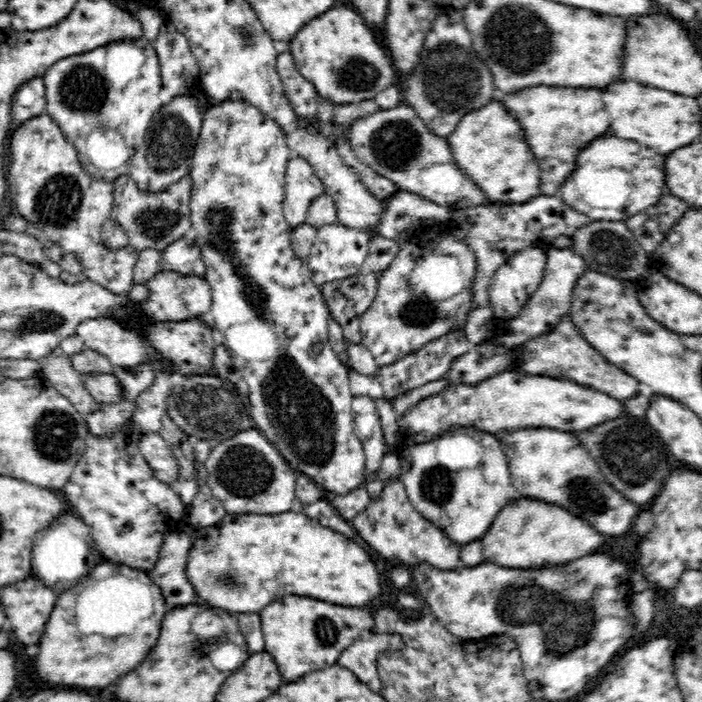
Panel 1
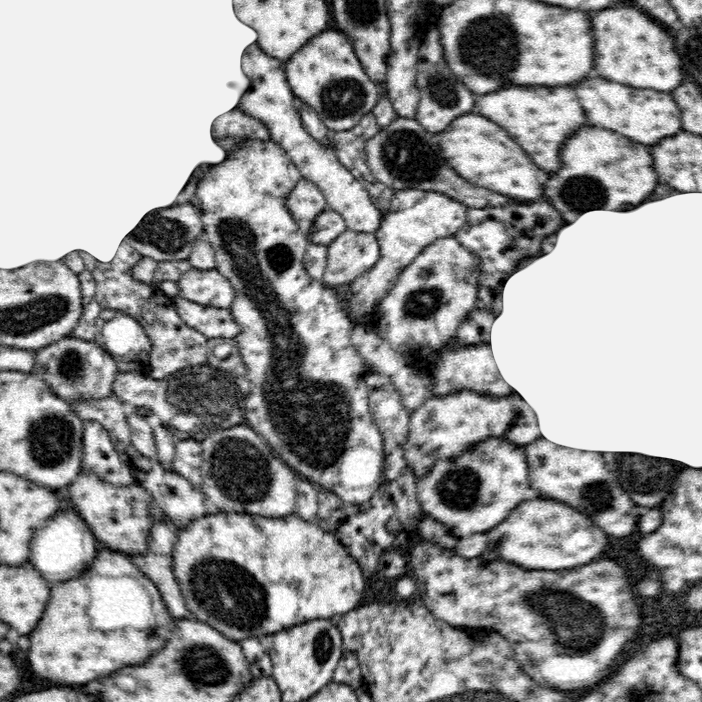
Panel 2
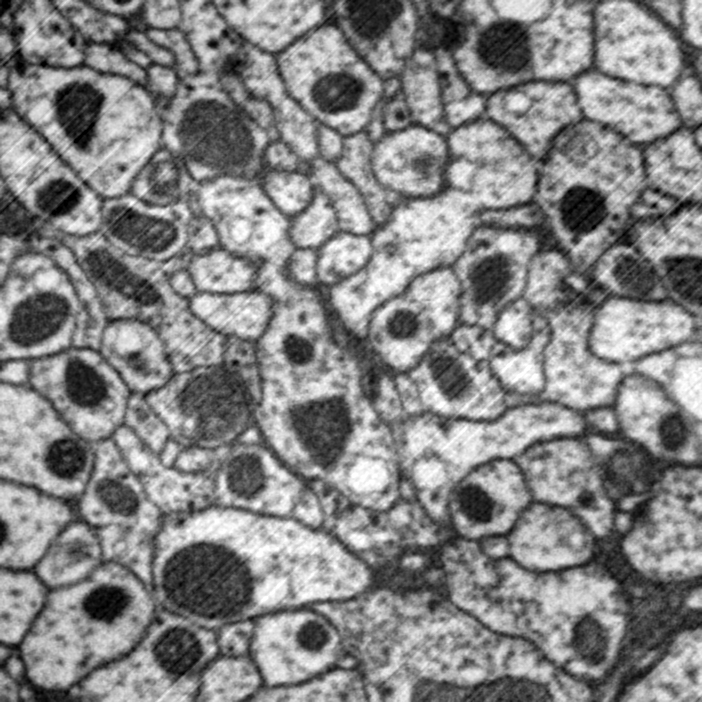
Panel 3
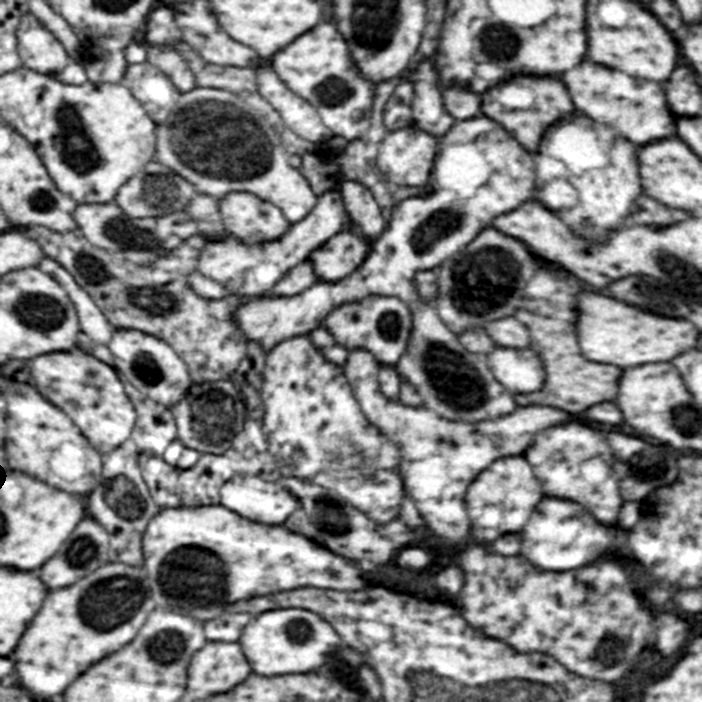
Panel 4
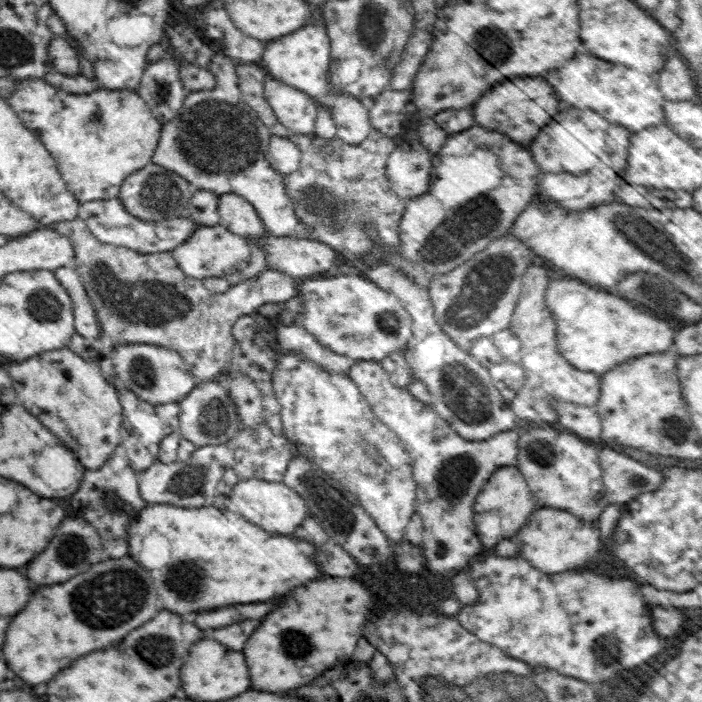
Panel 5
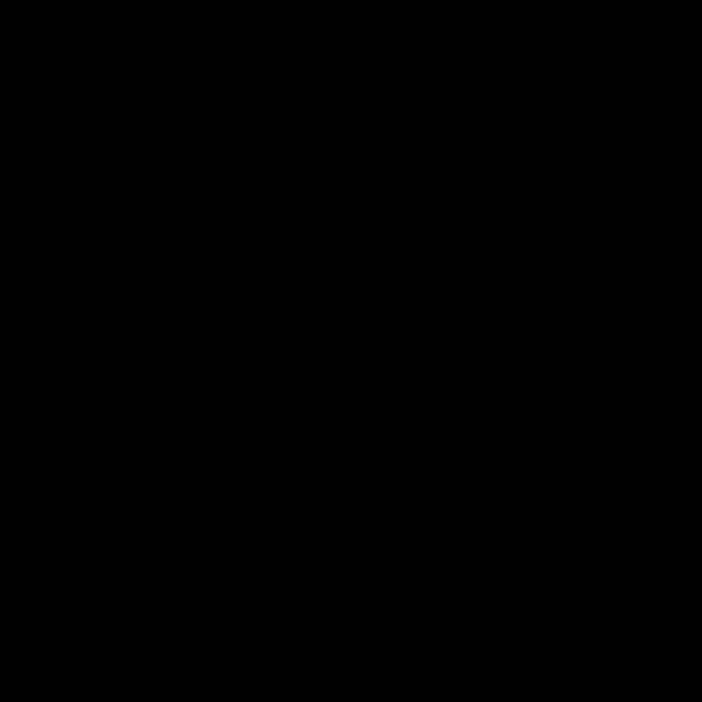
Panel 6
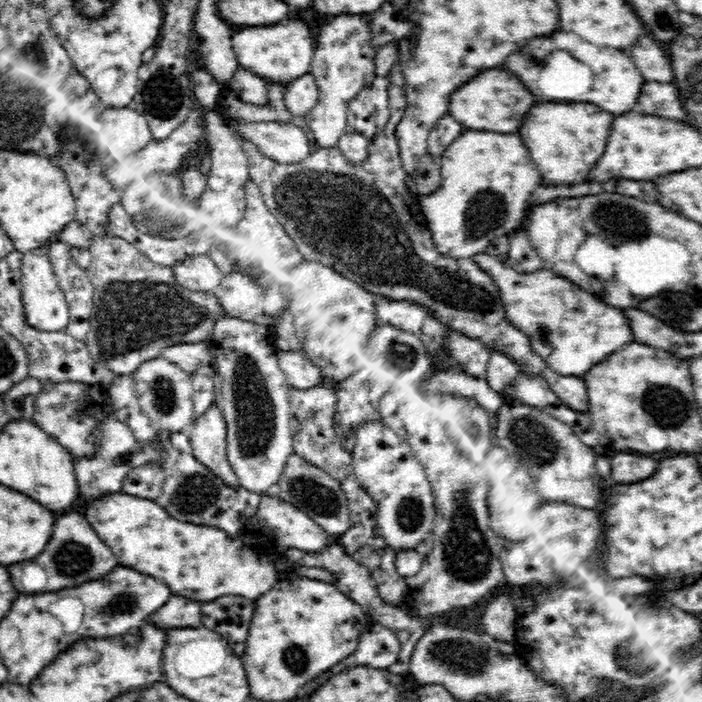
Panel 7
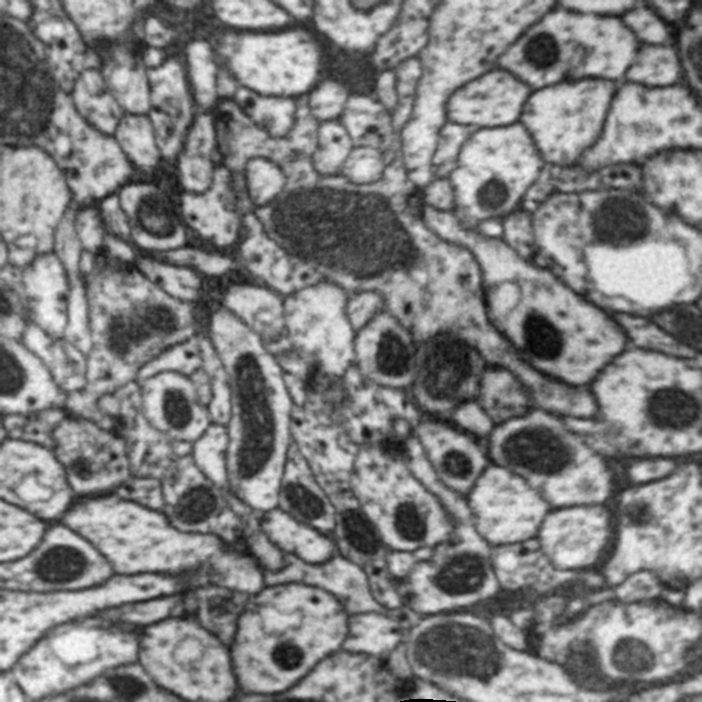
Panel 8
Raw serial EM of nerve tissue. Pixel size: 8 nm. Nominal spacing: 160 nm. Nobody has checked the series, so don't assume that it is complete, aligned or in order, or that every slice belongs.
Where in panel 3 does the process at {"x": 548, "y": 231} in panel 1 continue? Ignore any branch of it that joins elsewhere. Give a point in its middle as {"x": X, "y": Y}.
{"x": 493, "y": 273}

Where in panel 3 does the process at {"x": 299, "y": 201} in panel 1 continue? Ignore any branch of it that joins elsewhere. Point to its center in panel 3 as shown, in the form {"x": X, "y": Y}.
{"x": 215, "y": 138}

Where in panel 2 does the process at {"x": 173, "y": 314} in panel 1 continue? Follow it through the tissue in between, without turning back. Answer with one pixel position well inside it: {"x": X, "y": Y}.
{"x": 202, "y": 286}

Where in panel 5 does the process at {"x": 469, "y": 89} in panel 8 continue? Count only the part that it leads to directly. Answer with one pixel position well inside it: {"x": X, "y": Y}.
{"x": 521, "y": 108}

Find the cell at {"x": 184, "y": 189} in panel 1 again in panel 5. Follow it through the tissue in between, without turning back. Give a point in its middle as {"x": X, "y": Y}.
{"x": 108, "y": 219}

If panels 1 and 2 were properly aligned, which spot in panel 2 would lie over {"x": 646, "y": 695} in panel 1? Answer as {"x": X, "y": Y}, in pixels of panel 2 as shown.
{"x": 656, "y": 694}

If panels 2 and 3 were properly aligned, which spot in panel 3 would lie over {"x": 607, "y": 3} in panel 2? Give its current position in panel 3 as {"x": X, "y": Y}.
{"x": 616, "y": 2}

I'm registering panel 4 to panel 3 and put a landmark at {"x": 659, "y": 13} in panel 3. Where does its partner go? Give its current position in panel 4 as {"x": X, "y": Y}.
{"x": 658, "y": 13}

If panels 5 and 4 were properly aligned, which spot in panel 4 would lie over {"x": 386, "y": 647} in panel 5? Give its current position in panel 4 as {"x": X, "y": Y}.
{"x": 385, "y": 644}

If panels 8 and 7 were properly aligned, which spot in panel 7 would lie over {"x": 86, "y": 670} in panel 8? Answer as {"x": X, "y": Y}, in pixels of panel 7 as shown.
{"x": 100, "y": 679}

